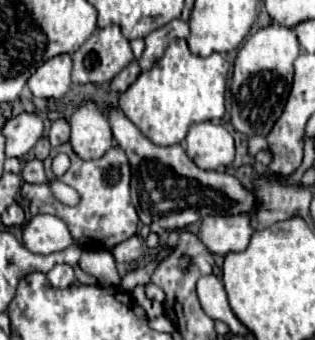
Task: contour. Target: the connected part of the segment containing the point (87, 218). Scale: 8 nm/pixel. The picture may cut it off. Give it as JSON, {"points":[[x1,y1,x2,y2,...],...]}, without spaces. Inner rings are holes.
{"points":[[61,144,57,148,51,150,51,154,45,158,45,172,47,172,47,178,55,178,55,174,51,172,51,160,55,154,59,152,65,152,69,158,71,158,71,166,69,170,59,176,61,182,65,182,67,186,75,188,77,194,79,194,79,200,81,200,81,194,83,194,83,202,85,206,77,208,77,206,65,206,61,202,57,202,49,190,47,184,23,184,21,188,21,196,29,202,29,210,31,214,51,214,51,216,57,216,61,218,71,236,75,238,75,242,83,248,83,250,111,250,115,248,119,242,131,238,135,232,137,232,137,226,139,226,139,218,137,218,137,212,129,200,129,180,131,180,131,170,127,174,127,168,129,168,129,160,125,156,125,152,121,152,121,148,115,144,109,148,109,152,105,152,105,158,101,158,101,166,99,168,99,160,83,160,79,158,73,150,71,150,71,144],[109,156,125,156,125,158,119,158,121,162,117,164,117,168,109,168]]}

